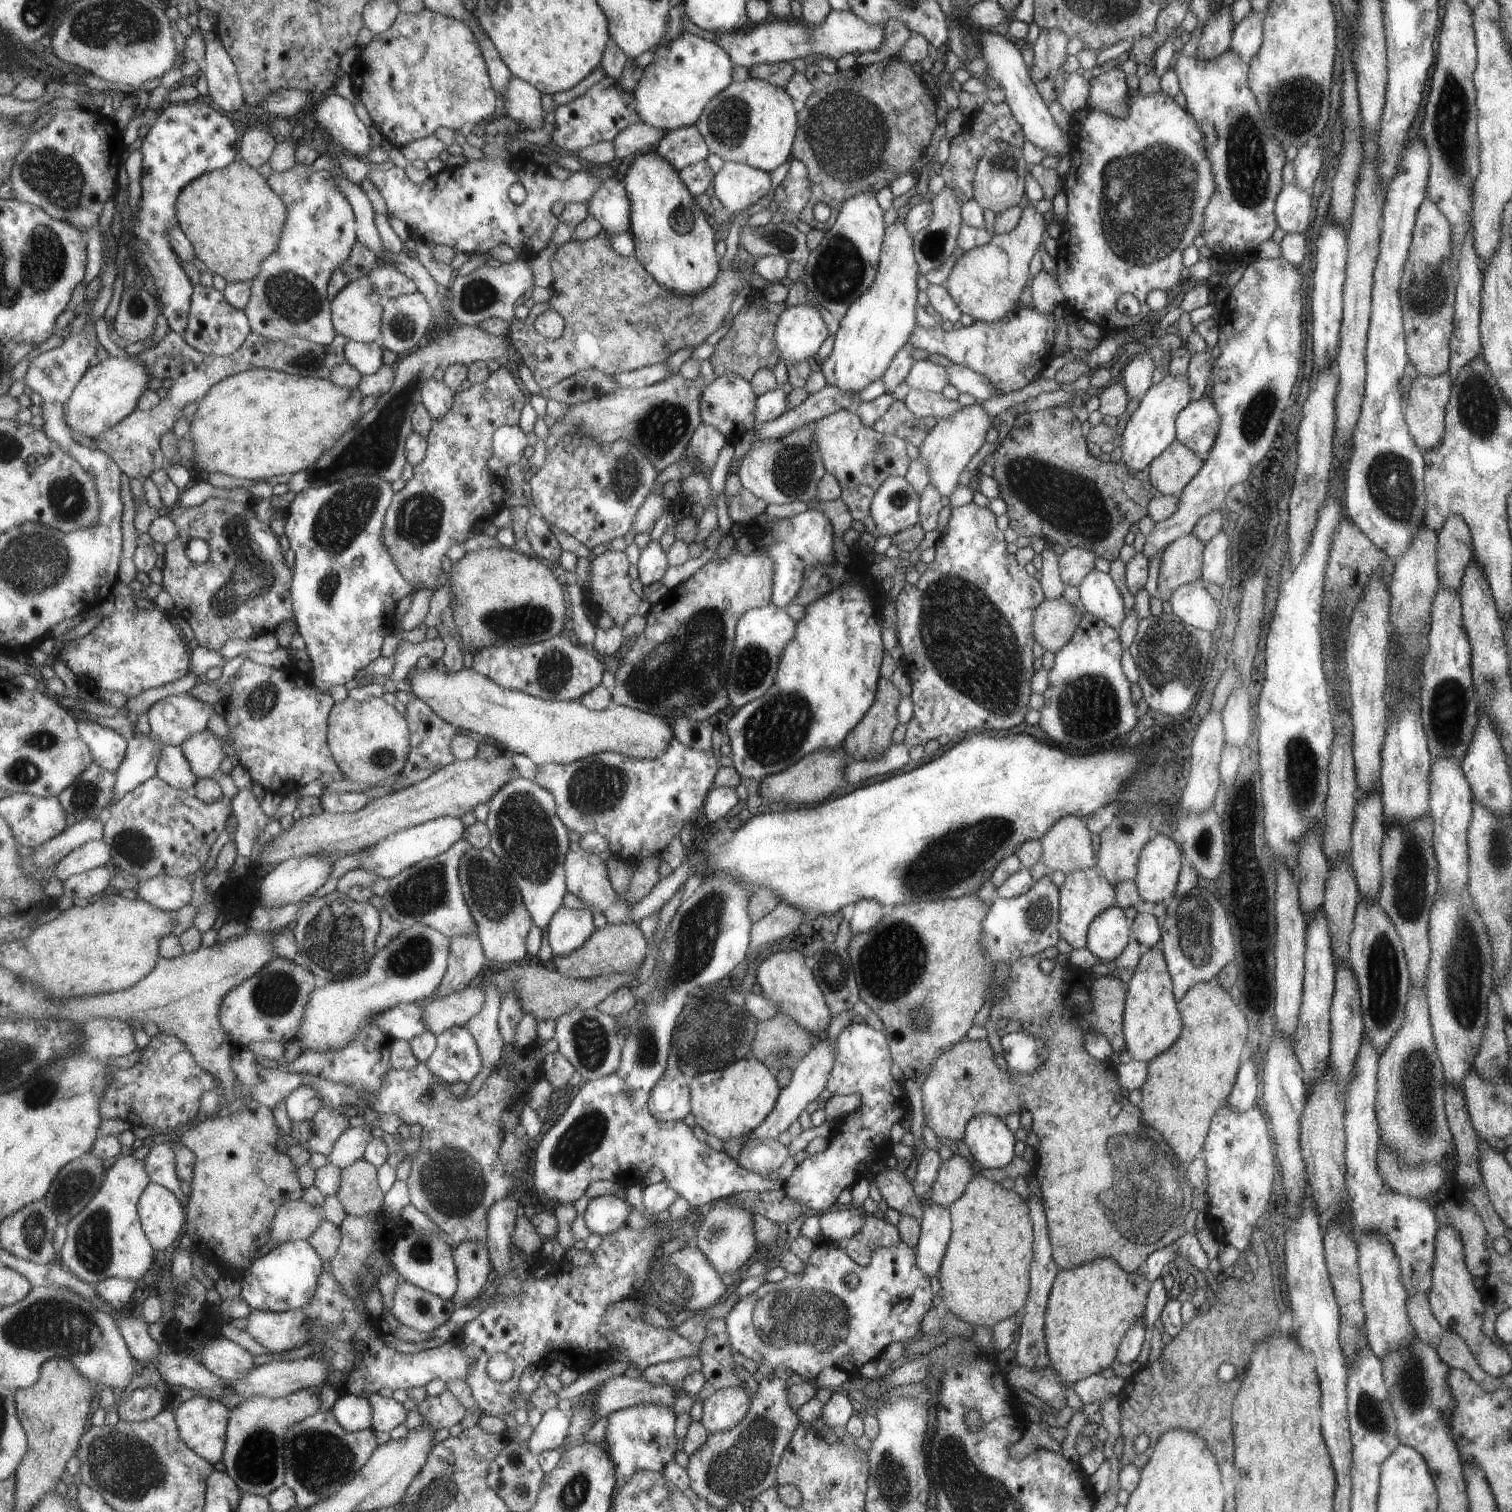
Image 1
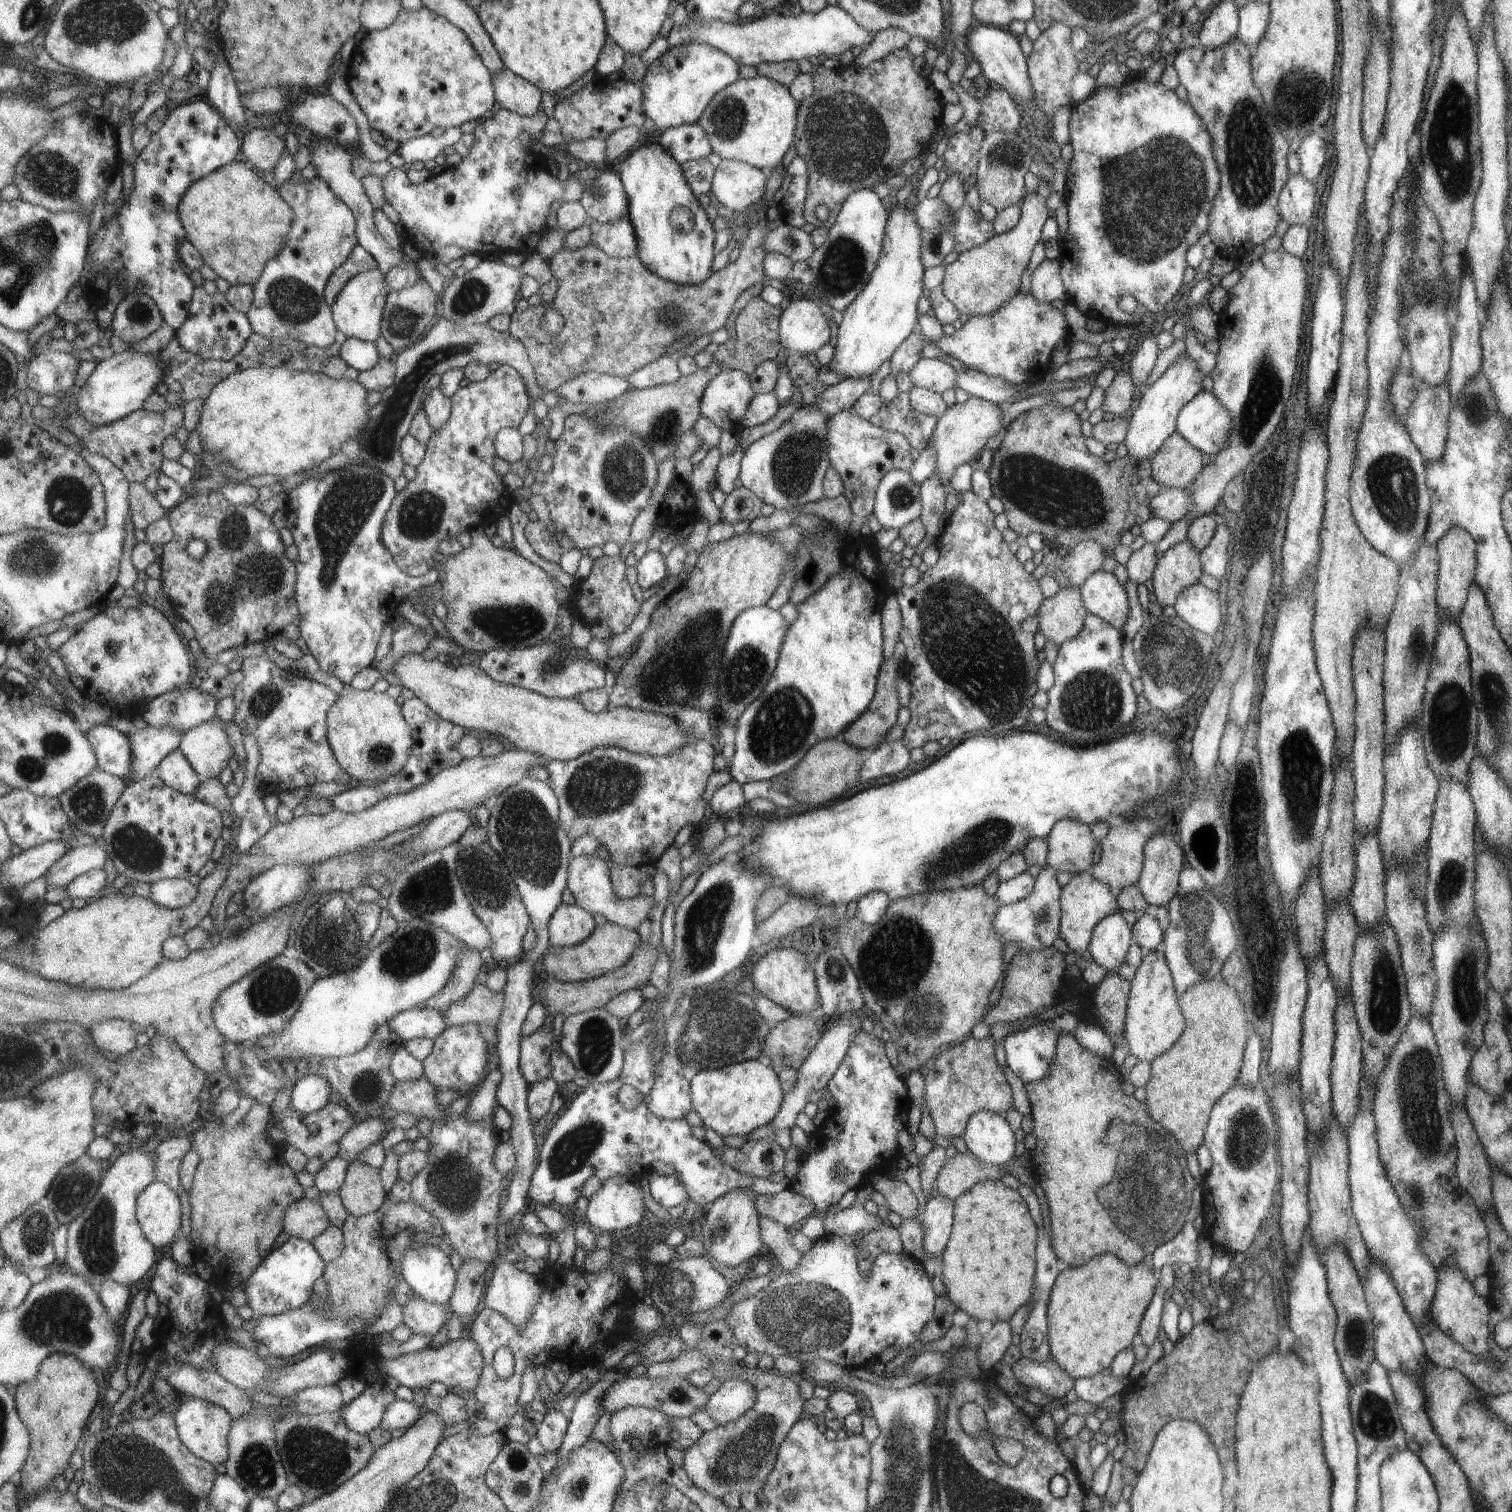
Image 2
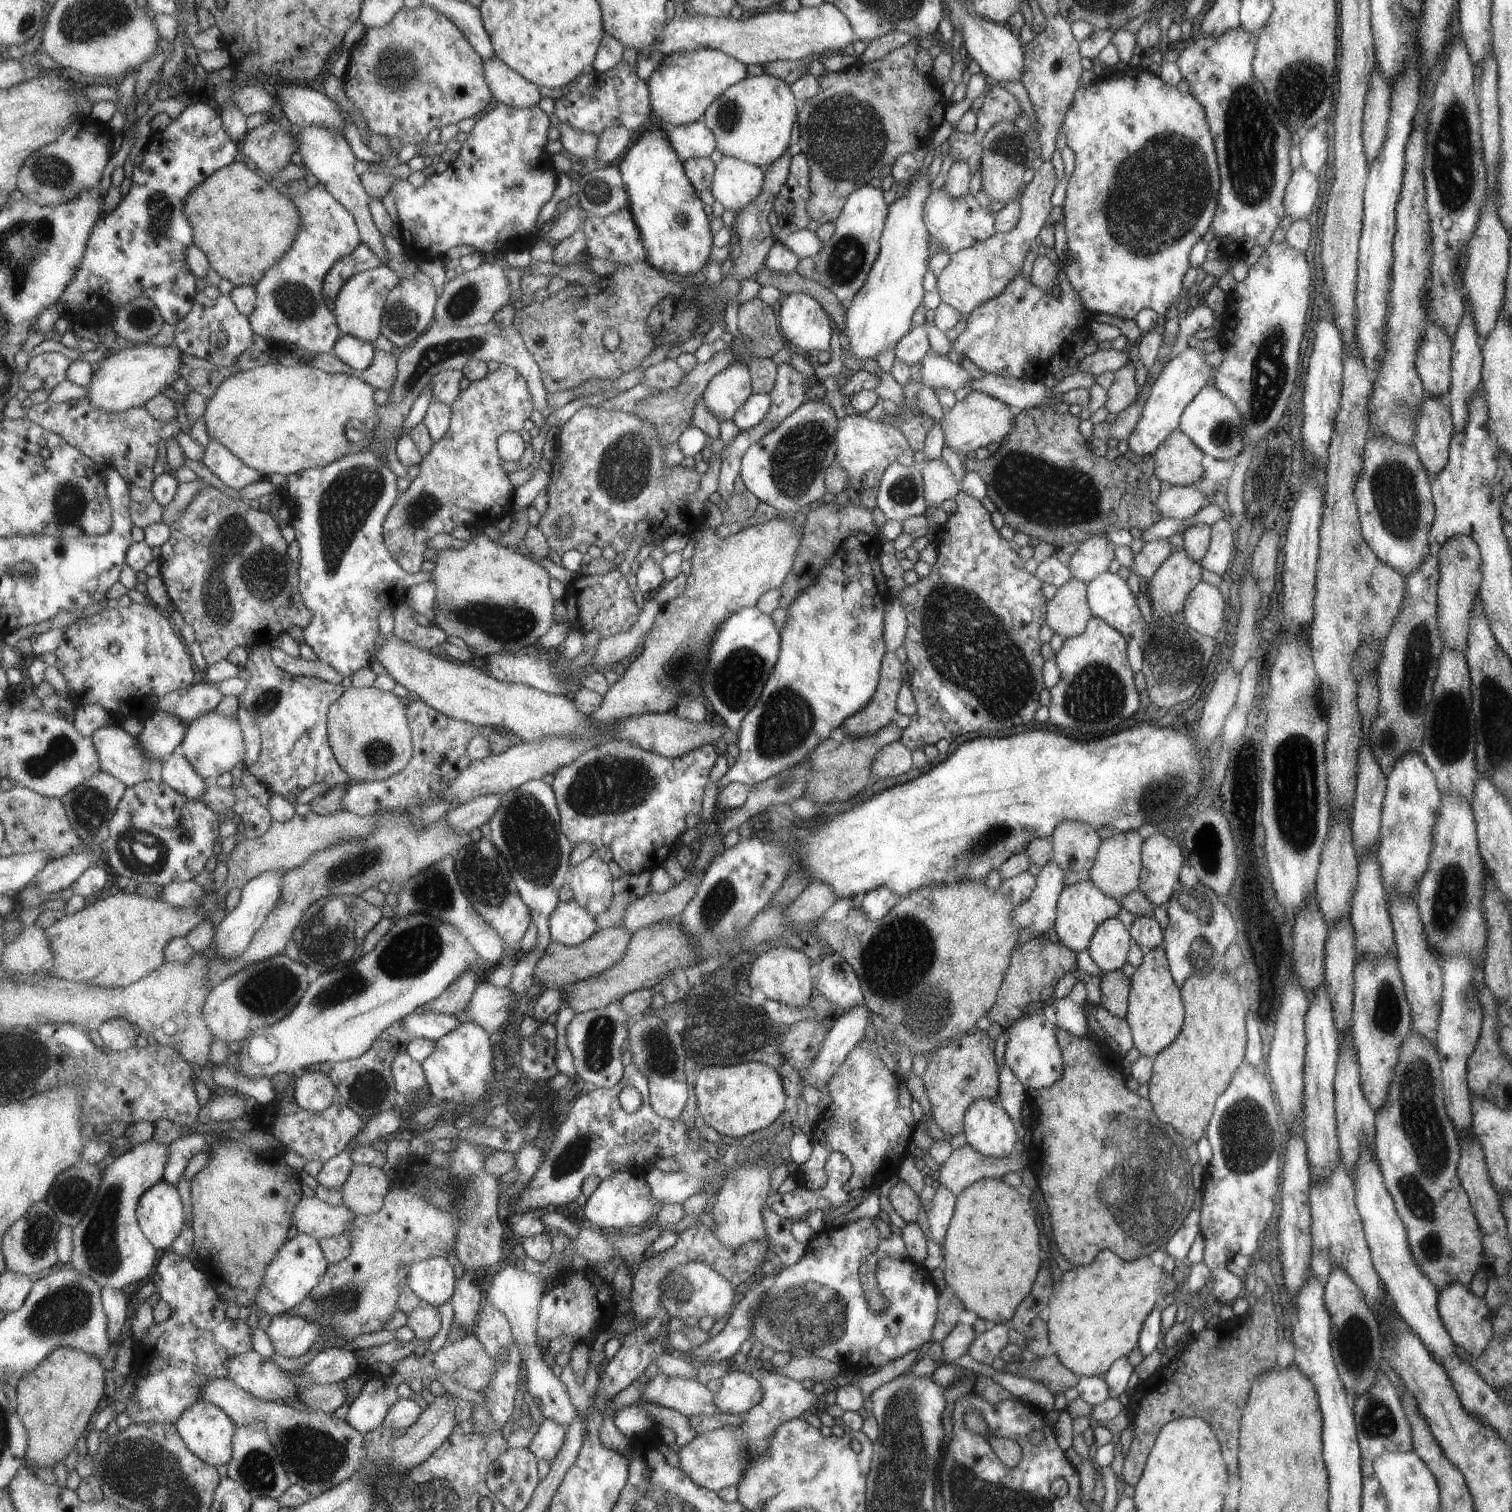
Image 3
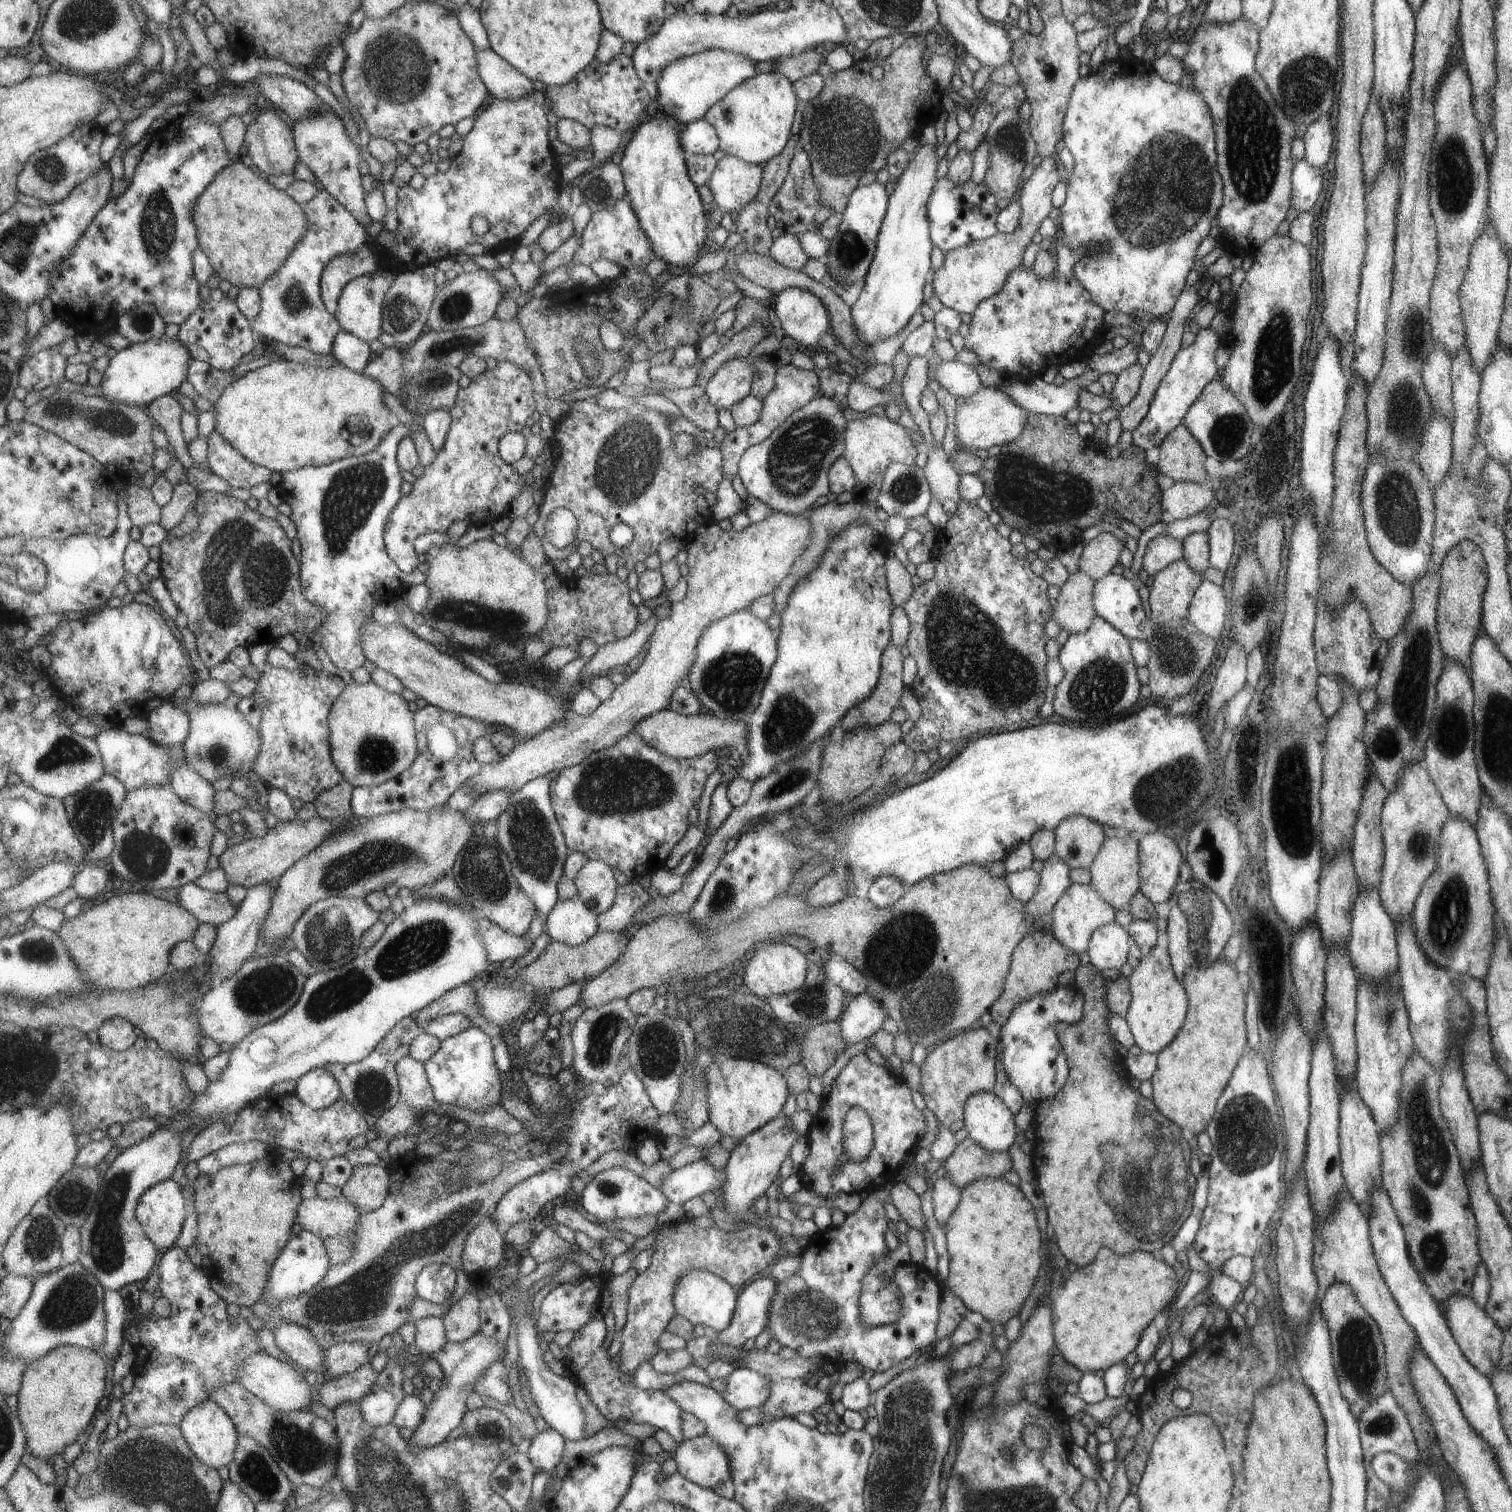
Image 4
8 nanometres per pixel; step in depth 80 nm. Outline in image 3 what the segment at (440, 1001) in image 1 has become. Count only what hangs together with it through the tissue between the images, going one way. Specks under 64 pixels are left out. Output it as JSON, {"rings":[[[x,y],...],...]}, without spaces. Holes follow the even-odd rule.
{"rings":[[[480,982],[470,1005],[456,1015],[461,1023],[477,1023],[488,1033],[503,1030],[512,1016],[512,990]]]}

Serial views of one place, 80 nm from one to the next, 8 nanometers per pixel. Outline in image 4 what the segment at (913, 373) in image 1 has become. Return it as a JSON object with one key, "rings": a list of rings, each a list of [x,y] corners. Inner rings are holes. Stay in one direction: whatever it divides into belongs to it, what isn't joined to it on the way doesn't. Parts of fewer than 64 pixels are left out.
{"rings":[[[943,361],[928,366],[927,378],[935,379],[951,396],[957,398],[975,394],[981,387],[977,374],[971,366],[958,361]]]}

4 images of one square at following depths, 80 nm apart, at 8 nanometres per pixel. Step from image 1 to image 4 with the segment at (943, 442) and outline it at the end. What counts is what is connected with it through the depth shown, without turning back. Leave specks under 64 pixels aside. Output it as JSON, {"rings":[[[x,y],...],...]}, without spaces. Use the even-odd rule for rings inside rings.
{"rings":[[[981,386],[975,394],[968,396],[955,411],[953,432],[955,440],[958,440],[956,446],[964,450],[968,448],[987,450],[993,445],[1007,444],[1016,439],[1024,430],[1028,414],[1029,412],[1008,397],[1003,389]]]}

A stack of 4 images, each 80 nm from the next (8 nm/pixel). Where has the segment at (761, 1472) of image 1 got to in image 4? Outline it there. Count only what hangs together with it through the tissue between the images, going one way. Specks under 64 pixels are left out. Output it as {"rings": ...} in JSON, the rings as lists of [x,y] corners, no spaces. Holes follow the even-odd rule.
{"rings":[[[782,1378],[777,1382],[770,1382],[768,1399],[761,1405],[762,1420],[768,1421],[781,1417],[793,1416],[798,1412],[808,1412],[818,1410],[829,1401],[829,1389],[819,1390],[814,1386],[808,1386],[803,1382],[803,1378],[796,1379]],[[707,1433],[683,1439],[673,1454],[676,1471],[688,1481],[712,1488],[721,1480],[731,1479],[729,1456]]]}

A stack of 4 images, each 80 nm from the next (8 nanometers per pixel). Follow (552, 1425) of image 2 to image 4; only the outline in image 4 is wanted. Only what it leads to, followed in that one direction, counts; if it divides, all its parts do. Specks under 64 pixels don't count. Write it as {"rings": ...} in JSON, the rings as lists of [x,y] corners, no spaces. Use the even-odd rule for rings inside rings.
{"rings":[[[551,1427],[539,1433],[532,1440],[527,1452],[529,1458],[534,1462],[536,1470],[553,1474],[564,1458],[566,1441],[560,1432]]]}

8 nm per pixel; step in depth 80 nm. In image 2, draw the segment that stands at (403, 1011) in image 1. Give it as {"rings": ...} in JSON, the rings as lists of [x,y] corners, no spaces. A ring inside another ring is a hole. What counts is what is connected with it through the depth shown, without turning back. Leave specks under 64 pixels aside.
{"rings":[[[425,1004],[399,1012],[387,1026],[405,1042],[418,1037],[436,1040],[448,1028],[443,1014]]]}

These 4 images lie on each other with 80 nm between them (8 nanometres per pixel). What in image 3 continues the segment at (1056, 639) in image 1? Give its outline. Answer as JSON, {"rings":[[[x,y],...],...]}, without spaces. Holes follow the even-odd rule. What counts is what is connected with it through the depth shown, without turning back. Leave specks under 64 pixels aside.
{"rings":[[[1071,578],[1047,602],[1045,625],[1063,641],[1082,634],[1092,616],[1085,602],[1085,586],[1083,581]]]}

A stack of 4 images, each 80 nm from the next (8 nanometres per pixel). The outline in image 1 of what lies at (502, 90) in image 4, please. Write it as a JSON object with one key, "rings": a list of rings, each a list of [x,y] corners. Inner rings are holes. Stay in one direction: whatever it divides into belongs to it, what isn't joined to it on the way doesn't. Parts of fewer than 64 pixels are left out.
{"rings":[[[513,75],[505,92],[505,112],[517,120],[522,129],[535,131],[545,124],[545,110],[541,104],[541,92],[529,82]]]}

